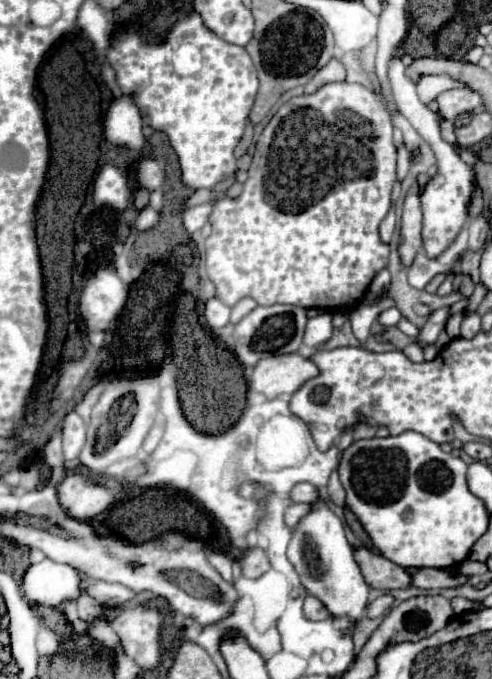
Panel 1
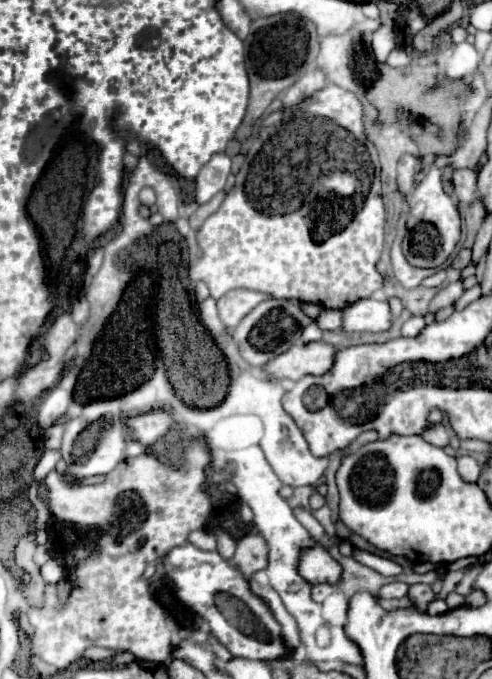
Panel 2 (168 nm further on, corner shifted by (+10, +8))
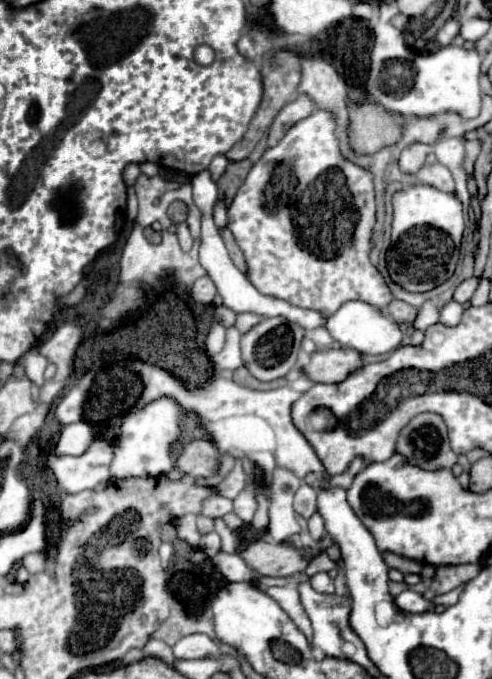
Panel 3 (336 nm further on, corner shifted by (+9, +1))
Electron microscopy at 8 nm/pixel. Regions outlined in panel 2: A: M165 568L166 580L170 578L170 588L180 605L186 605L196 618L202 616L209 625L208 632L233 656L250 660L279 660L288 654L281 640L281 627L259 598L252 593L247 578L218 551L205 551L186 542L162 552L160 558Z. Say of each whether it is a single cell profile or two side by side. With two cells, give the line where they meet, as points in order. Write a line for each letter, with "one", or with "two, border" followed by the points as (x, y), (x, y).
A: one

